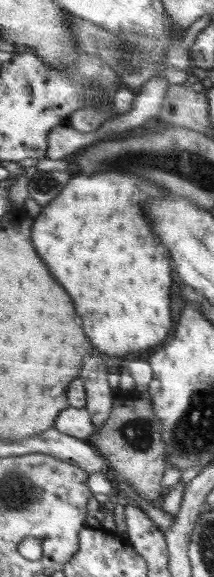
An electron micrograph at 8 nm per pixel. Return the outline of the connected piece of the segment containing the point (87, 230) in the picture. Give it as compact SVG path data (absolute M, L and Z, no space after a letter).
M111 170L106 172L106 174L82 174L71 173L71 179L66 183L66 186L60 191L60 194L51 200L46 206L41 208L40 213L35 218L36 219L36 246L40 246L40 254L44 254L44 262L48 262L48 266L52 266L52 270L56 270L56 278L60 278L60 282L64 282L64 286L68 286L68 290L72 290L72 298L76 298L76 310L80 310L80 318L84 318L84 330L88 330L88 338L92 338L92 342L96 342L96 350L93 353L100 355L107 355L107 358L112 358L112 360L124 359L124 356L132 354L132 352L148 352L150 348L160 347L160 344L164 342L164 338L168 336L168 332L172 330L172 316L170 316L170 286L172 286L172 264L170 264L170 253L166 248L164 248L164 243L158 244L160 238L152 234L152 228L150 228L150 222L144 218L144 210L142 208L147 208L148 204L144 206L144 202L152 199L163 199L168 194L166 187L161 186L161 184L155 184L151 180L146 180L146 178L138 178L134 174L122 174L118 170Z

